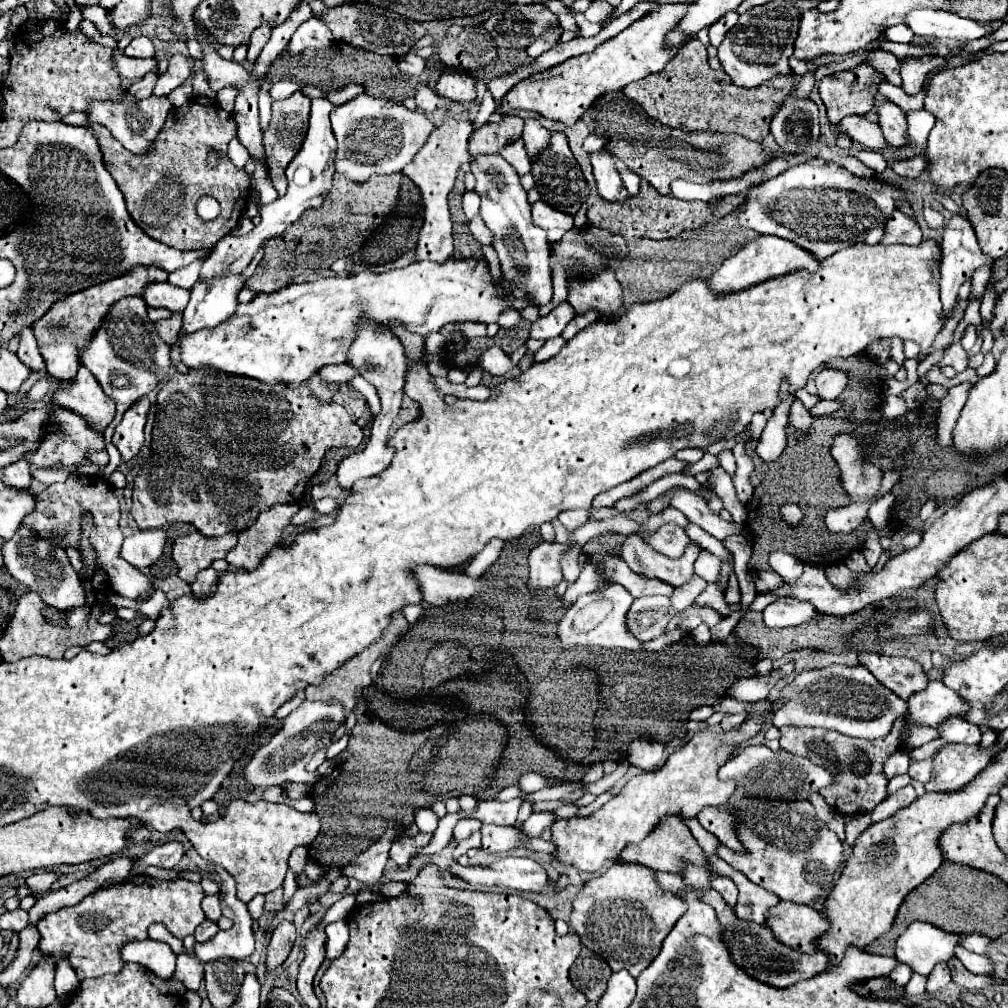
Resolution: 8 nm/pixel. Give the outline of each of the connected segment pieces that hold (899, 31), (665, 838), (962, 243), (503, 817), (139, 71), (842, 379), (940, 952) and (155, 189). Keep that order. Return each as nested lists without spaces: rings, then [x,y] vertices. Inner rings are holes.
[[[898,24],[886,30],[884,36],[878,39],[877,49],[880,49],[880,43],[884,40],[896,43],[910,43],[913,40],[913,32],[905,26],[905,24]]]
[[[674,816],[660,822],[660,826],[652,834],[648,834],[642,844],[638,844],[638,846],[630,844],[620,856],[626,862],[644,864],[652,870],[662,870],[662,872],[672,872],[672,874],[680,874],[680,870],[684,870],[684,862],[692,862],[694,866],[706,866],[708,868],[706,854],[702,852],[702,848],[698,846],[694,836],[690,834],[688,826],[680,818],[674,818]]]
[[[956,214],[956,216],[952,216],[952,218],[946,222],[946,226],[944,226],[944,230],[942,230],[942,242],[940,242],[940,300],[942,300],[944,310],[948,310],[950,316],[948,316],[948,322],[944,322],[944,330],[940,330],[940,334],[936,334],[936,342],[934,342],[932,350],[928,350],[928,352],[920,358],[920,362],[922,362],[926,356],[930,356],[932,352],[944,350],[944,348],[948,348],[948,346],[952,344],[956,326],[958,326],[958,322],[962,320],[964,310],[966,310],[966,300],[960,300],[960,298],[958,298],[958,288],[960,288],[966,280],[972,278],[972,274],[974,274],[976,268],[980,268],[980,266],[984,266],[984,264],[994,264],[994,262],[996,262],[996,260],[992,260],[992,258],[988,258],[988,256],[982,254],[980,246],[978,246],[978,240],[976,240],[976,234],[974,234],[974,230],[972,230],[972,224],[970,224],[962,214]]]
[[[496,798],[492,800],[484,800],[476,804],[476,810],[472,814],[460,812],[462,818],[476,818],[482,824],[500,824],[500,826],[508,826],[516,822],[516,814],[520,808],[522,800],[508,800],[508,802],[500,802]]]
[[[114,52],[114,66],[118,68],[122,78],[144,78],[148,72],[158,74],[158,62],[154,58],[140,60],[140,58],[128,58],[122,52]]]
[[[824,368],[818,376],[816,376],[816,388],[820,398],[824,400],[836,400],[840,396],[840,392],[846,388],[848,384],[848,374],[846,370],[832,370],[832,368]]]
[[[912,922],[896,940],[896,960],[928,976],[938,962],[948,962],[954,956],[958,938],[958,934],[944,932],[928,922]]]
[[[190,100],[170,110],[156,138],[156,152],[148,156],[136,156],[124,150],[100,124],[90,124],[90,130],[96,134],[104,166],[124,194],[132,220],[150,238],[178,250],[200,250],[216,246],[216,242],[238,224],[248,204],[248,174],[238,170],[226,156],[228,142],[236,134],[236,122],[232,114],[224,112],[218,104],[202,106]],[[210,152],[218,152],[220,156],[214,166],[208,164]],[[202,196],[212,196],[220,202],[218,218],[206,222],[196,214],[196,202]]]

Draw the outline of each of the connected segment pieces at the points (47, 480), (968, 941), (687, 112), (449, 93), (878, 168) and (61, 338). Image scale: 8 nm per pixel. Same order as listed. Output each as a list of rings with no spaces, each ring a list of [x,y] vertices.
[[[36,468],[36,470],[32,470],[32,476],[36,478],[36,480],[40,480],[40,482],[44,482],[44,484],[52,484],[52,482],[64,482],[68,476],[70,476],[70,472],[66,472],[65,469],[51,469],[51,468]]]
[[[968,934],[964,938],[966,950],[976,952],[976,954],[982,954],[982,956],[988,956],[988,944],[990,944],[990,940],[986,936],[980,936],[980,934]]]
[[[688,40],[664,66],[662,72],[648,74],[638,82],[624,86],[622,94],[644,108],[644,112],[658,120],[664,126],[680,128],[686,132],[712,132],[712,134],[742,134],[748,140],[764,142],[770,132],[770,120],[774,118],[780,102],[784,98],[808,98],[814,88],[814,74],[808,72],[804,78],[790,74],[790,76],[776,76],[758,88],[738,88],[728,80],[724,70],[712,70],[708,66],[706,48],[696,40]]]
[[[440,74],[440,80],[436,82],[436,94],[454,102],[470,102],[476,98],[474,84],[476,82],[472,82],[472,76],[468,74]]]
[[[852,148],[848,154],[850,154],[850,156],[856,156],[860,162],[864,162],[868,168],[872,168],[878,176],[886,170],[886,160],[884,160],[884,156],[878,154],[878,152],[872,152],[872,150],[856,150],[856,148]]]
[[[134,268],[130,274],[102,282],[98,286],[90,286],[86,290],[70,294],[68,298],[52,304],[52,308],[32,326],[36,340],[38,340],[40,354],[46,360],[48,374],[58,380],[72,380],[76,376],[76,370],[80,368],[78,350],[82,346],[88,346],[88,340],[92,338],[92,334],[100,326],[100,320],[108,314],[110,306],[114,306],[118,300],[122,300],[126,296],[140,296],[142,298],[144,286],[148,286],[152,282],[164,282],[166,278],[168,278],[168,274],[158,268]]]

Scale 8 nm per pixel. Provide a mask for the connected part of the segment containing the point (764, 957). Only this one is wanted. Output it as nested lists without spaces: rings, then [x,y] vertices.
[[[708,888],[708,890],[704,890],[700,894],[700,898],[716,910],[718,920],[724,926],[724,942],[726,942],[726,946],[730,950],[730,956],[736,962],[736,966],[742,968],[746,974],[750,974],[754,978],[760,978],[762,982],[766,982],[766,984],[770,984],[774,988],[786,988],[790,984],[796,984],[800,980],[808,980],[808,978],[812,978],[816,974],[826,972],[828,956],[824,952],[802,954],[802,952],[796,952],[796,950],[788,948],[788,946],[780,944],[778,940],[774,940],[772,932],[766,926],[738,918],[734,914],[734,910],[726,906],[726,902],[720,898],[720,894],[716,890]]]

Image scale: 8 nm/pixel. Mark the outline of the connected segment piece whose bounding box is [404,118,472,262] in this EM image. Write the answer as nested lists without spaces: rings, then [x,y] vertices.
[[[448,118],[440,128],[434,128],[422,150],[416,154],[416,158],[404,166],[404,174],[420,188],[422,202],[424,202],[424,226],[418,236],[416,246],[416,260],[432,260],[432,262],[446,262],[452,252],[452,220],[448,212],[448,194],[454,186],[456,172],[460,164],[470,162],[472,156],[468,152],[468,138],[472,134],[470,122],[456,122]]]

